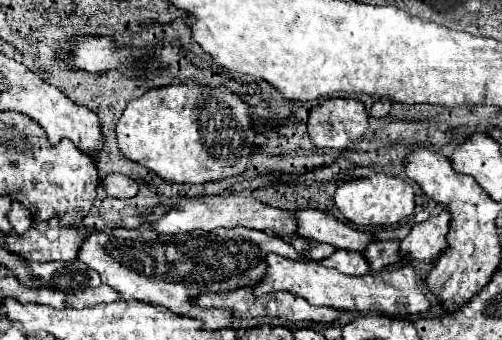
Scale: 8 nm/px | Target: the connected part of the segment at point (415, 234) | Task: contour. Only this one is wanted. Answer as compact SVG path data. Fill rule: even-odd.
M444 210L438 216L416 224L410 234L400 240L400 256L404 260L436 260L438 254L448 246L446 232L450 226L450 212Z

